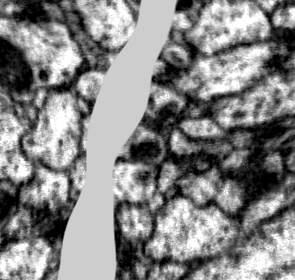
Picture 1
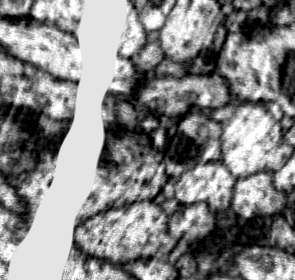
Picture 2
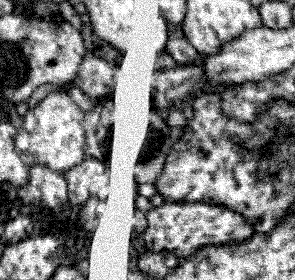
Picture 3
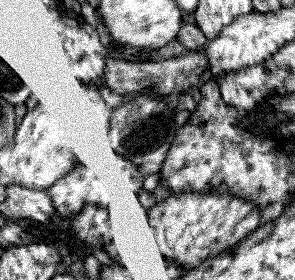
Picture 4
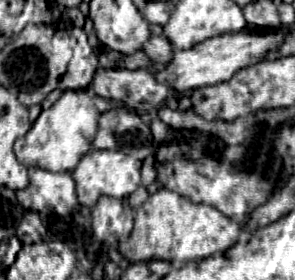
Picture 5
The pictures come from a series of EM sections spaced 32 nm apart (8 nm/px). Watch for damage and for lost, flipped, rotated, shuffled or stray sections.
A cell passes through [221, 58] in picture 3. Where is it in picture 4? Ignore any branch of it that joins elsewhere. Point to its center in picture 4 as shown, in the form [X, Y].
[252, 38]

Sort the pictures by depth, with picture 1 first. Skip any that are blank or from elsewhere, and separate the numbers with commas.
1, 5, 2, 4, 3

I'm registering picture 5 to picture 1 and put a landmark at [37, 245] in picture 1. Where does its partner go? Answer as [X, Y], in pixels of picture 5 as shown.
[56, 250]

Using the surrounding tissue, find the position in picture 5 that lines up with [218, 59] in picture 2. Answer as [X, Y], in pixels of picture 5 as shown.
[95, 52]

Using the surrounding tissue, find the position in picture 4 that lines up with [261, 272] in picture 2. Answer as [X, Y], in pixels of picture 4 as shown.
[39, 268]

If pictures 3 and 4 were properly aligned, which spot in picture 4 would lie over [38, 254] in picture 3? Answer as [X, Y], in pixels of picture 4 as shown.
[35, 259]

